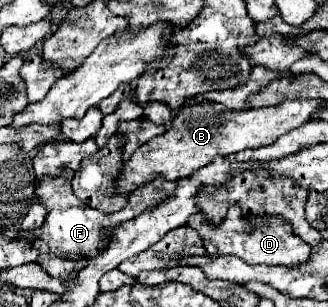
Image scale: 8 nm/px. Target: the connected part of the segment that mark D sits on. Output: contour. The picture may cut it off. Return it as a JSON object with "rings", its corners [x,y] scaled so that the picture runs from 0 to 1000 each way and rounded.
{"rings":[[[707,668],[695,681],[695,694],[671,733],[634,726],[628,700],[604,694],[567,720],[567,739],[585,739],[604,752],[604,765],[622,785],[622,811],[640,837],[652,837],[652,831],[720,831],[720,837],[744,844],[750,857],[768,857],[768,863],[872,863],[872,870],[890,870],[902,857],[927,857],[927,844],[939,844],[939,831],[945,831],[945,798],[927,792],[890,752],[890,733],[872,713],[823,707],[750,759],[750,713],[726,694],[726,668]]]}

